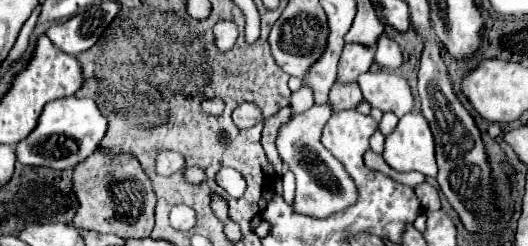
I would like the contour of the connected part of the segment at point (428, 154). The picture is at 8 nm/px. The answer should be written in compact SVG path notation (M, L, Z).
M408 112L400 118L398 126L386 136L384 160L396 172L422 172L424 176L436 176L434 138L426 118L420 112Z

